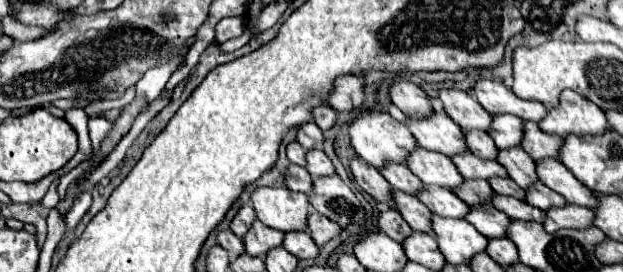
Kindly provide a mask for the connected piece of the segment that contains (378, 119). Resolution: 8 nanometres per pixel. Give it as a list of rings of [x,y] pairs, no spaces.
[[[378,110],[362,112],[360,116],[354,118],[354,122],[350,124],[350,140],[352,140],[356,154],[378,170],[382,170],[382,166],[386,166],[388,162],[406,164],[410,152],[418,148],[418,142],[414,140],[410,128],[404,122],[398,122],[390,114],[378,112]]]

